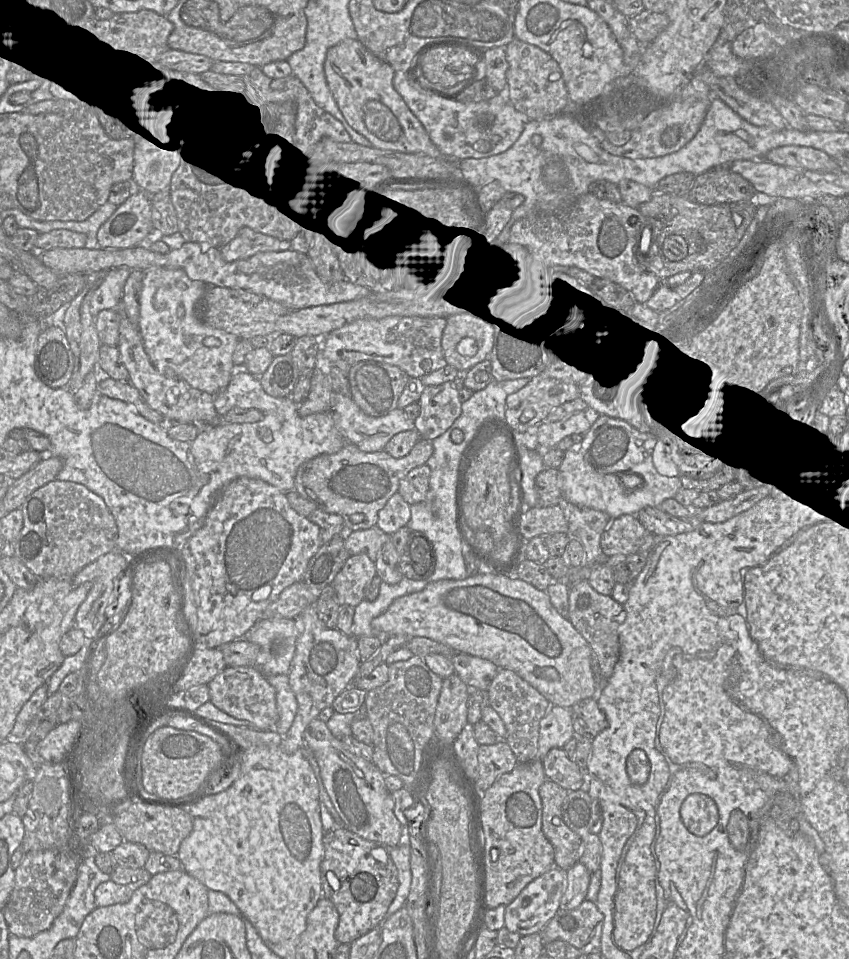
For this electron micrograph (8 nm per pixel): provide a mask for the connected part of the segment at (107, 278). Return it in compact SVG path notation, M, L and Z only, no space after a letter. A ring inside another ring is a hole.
M112 268L105 272L90 301L90 313L96 317L102 310L113 310L122 299L125 283L132 269Z

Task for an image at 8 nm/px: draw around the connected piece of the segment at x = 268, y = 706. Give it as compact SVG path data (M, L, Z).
M227 666L209 683L210 702L234 718L248 721L262 731L276 731L279 714L276 707L276 692L257 668Z

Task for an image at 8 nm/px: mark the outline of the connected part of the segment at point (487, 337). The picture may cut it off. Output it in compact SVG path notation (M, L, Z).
M471 312L454 316L447 319L441 344L447 364L466 373L489 358L494 345L494 329L487 319Z

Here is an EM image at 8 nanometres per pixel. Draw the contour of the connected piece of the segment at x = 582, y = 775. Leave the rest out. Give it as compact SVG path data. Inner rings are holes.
M552 748L542 761L546 778L562 788L577 791L586 787L586 773L567 757L563 748Z

